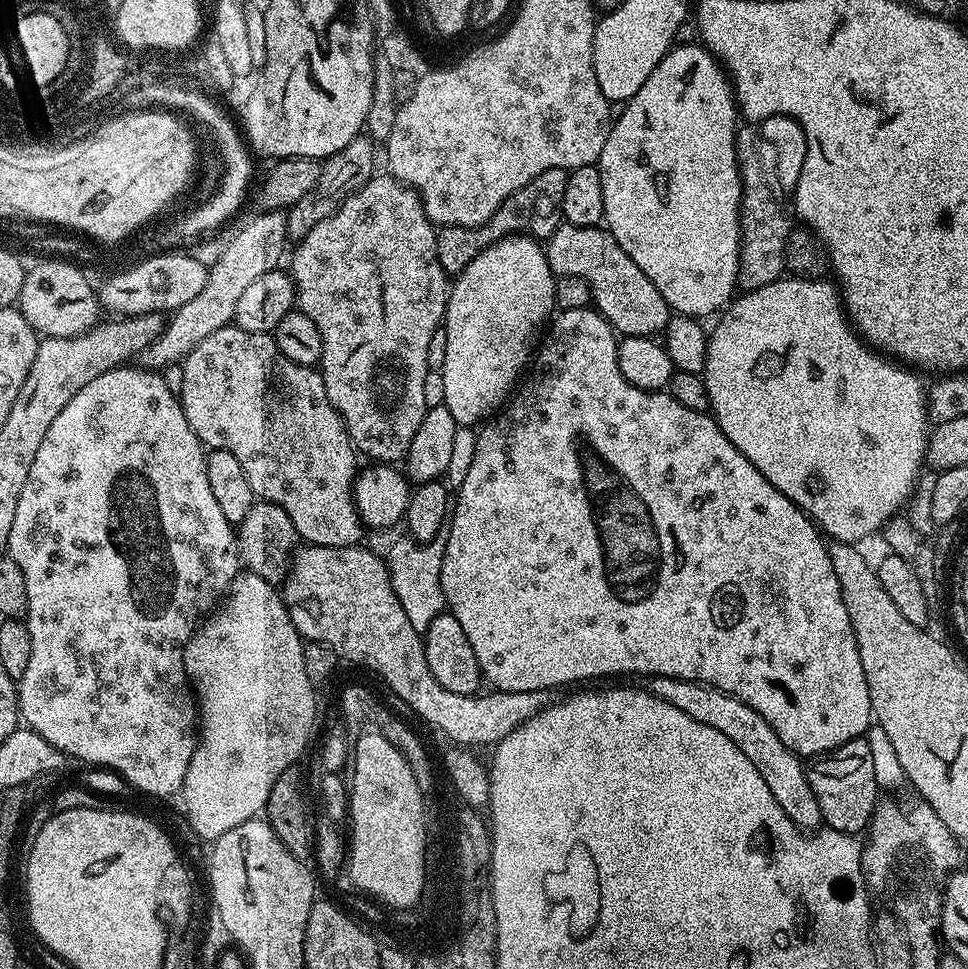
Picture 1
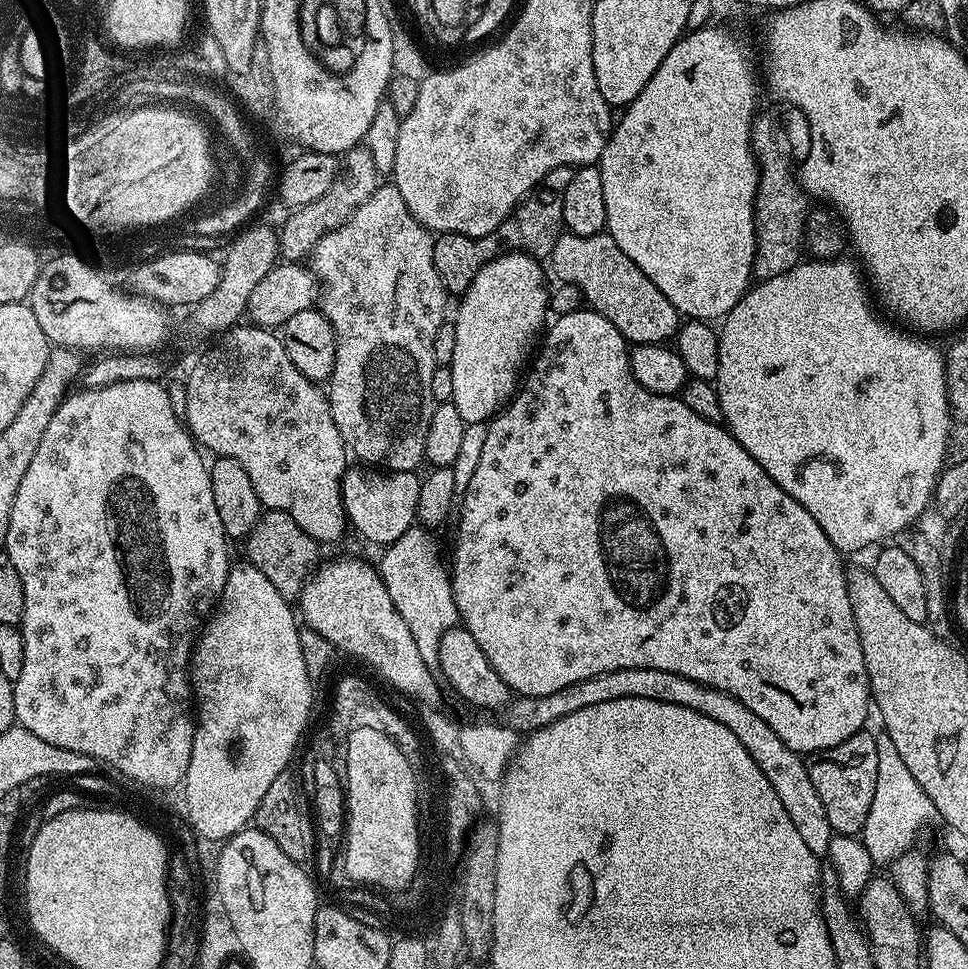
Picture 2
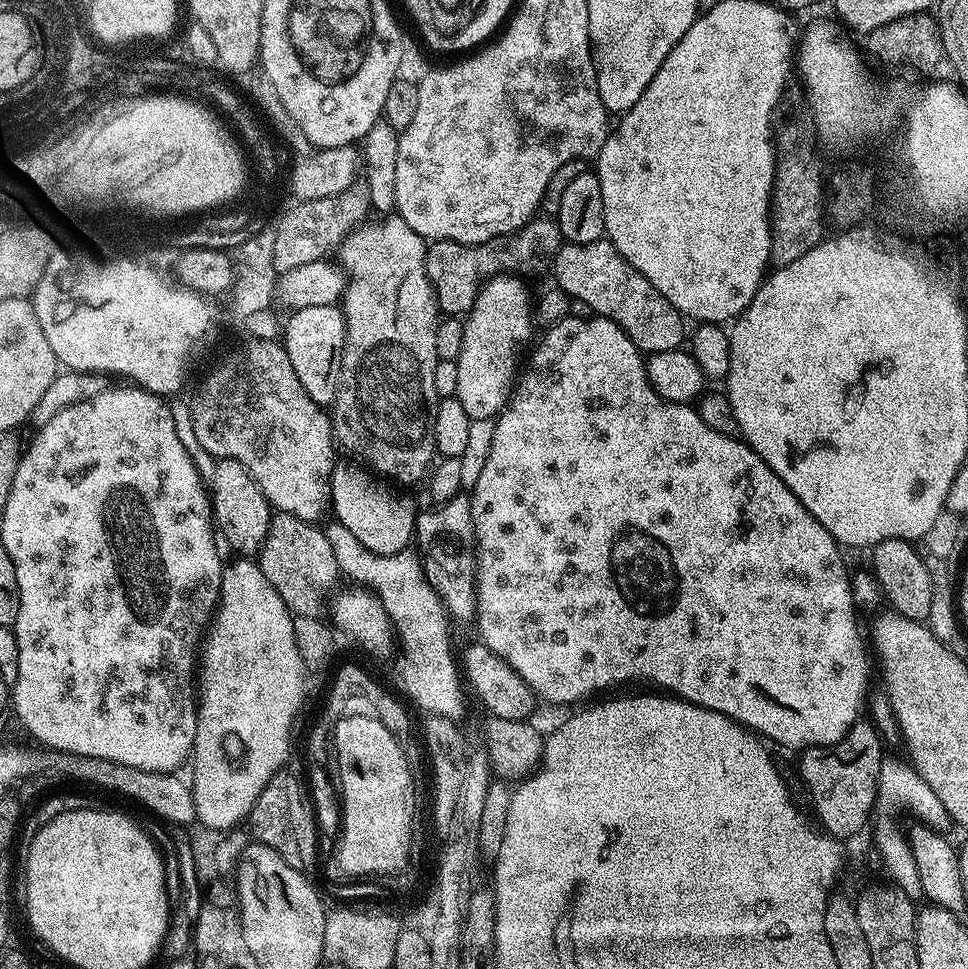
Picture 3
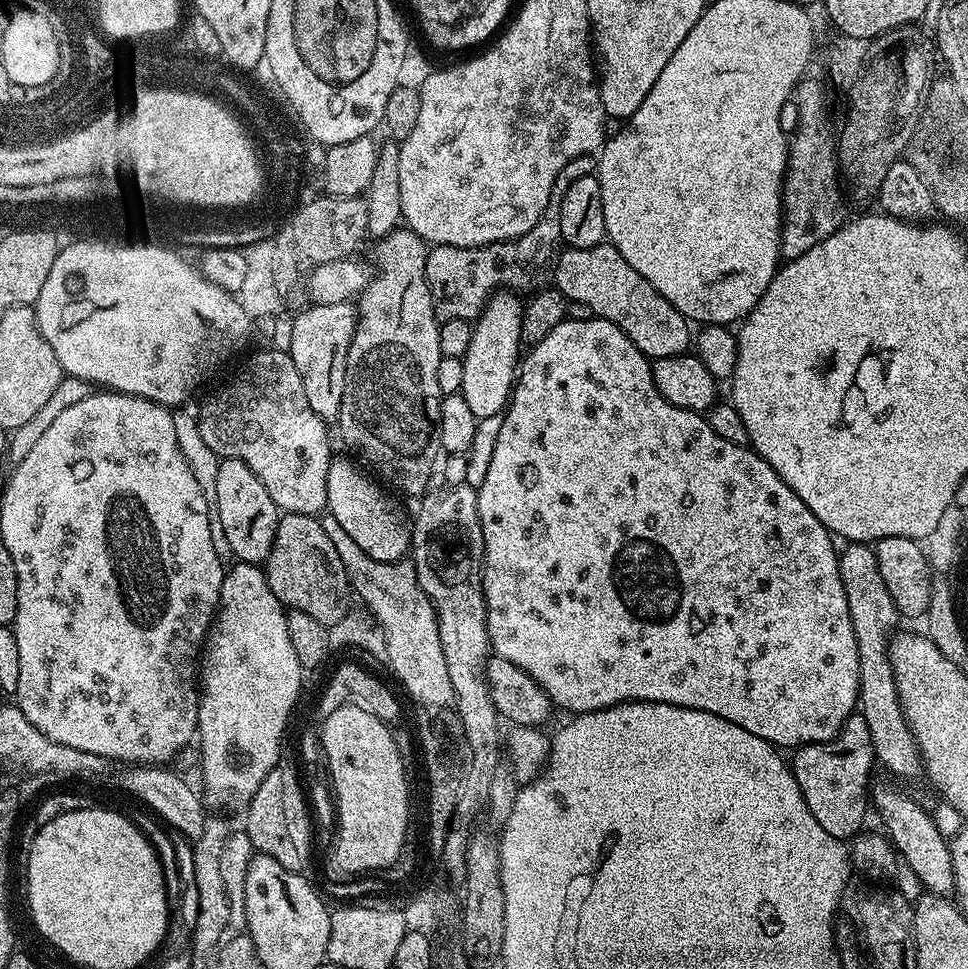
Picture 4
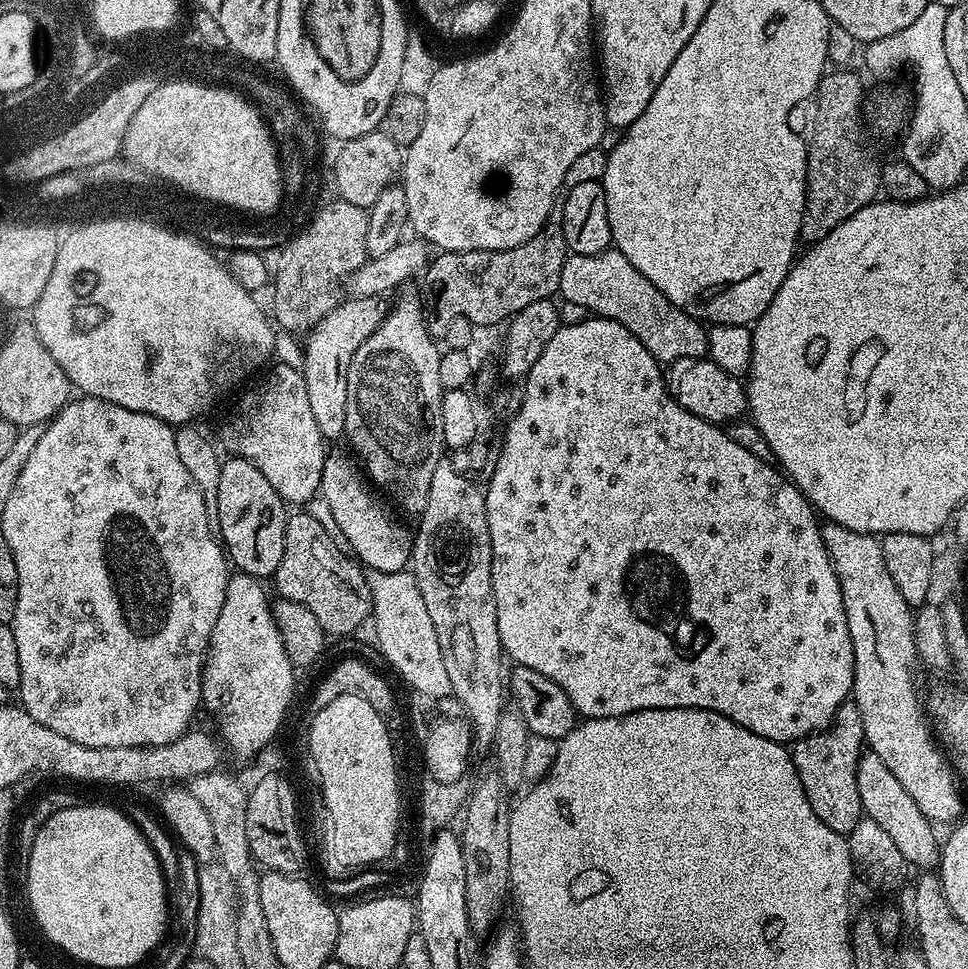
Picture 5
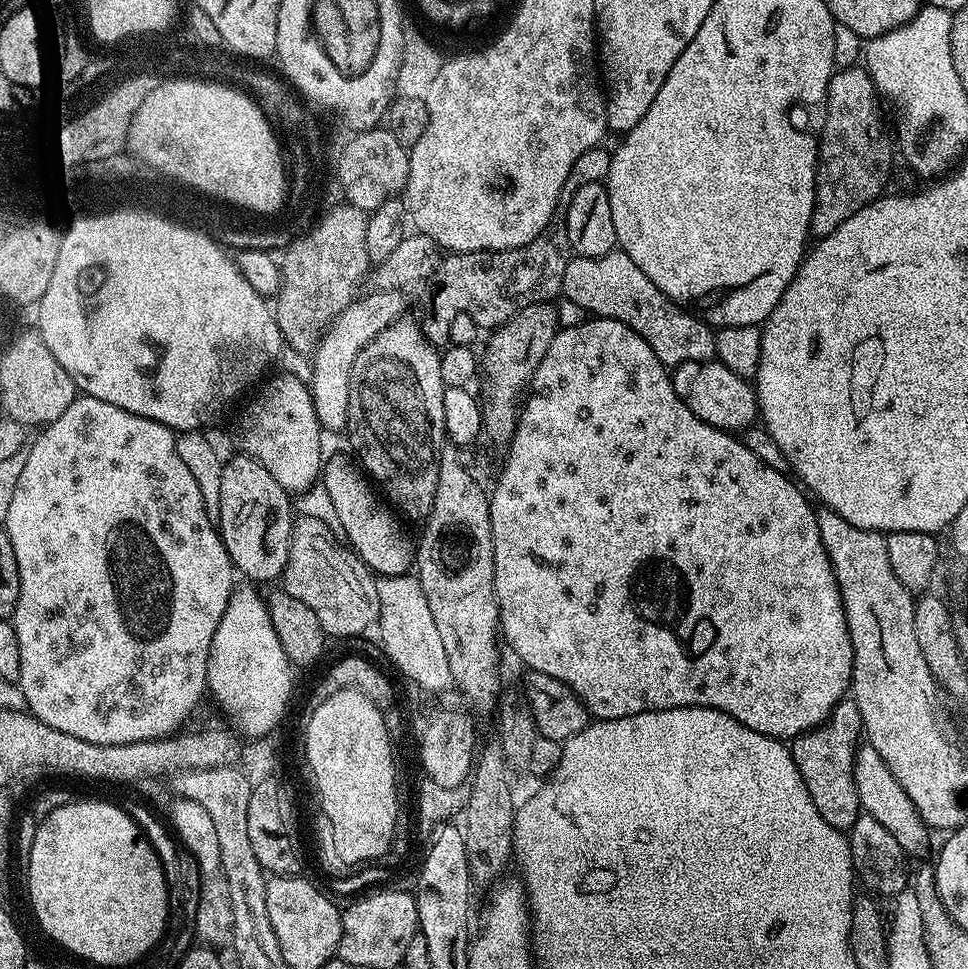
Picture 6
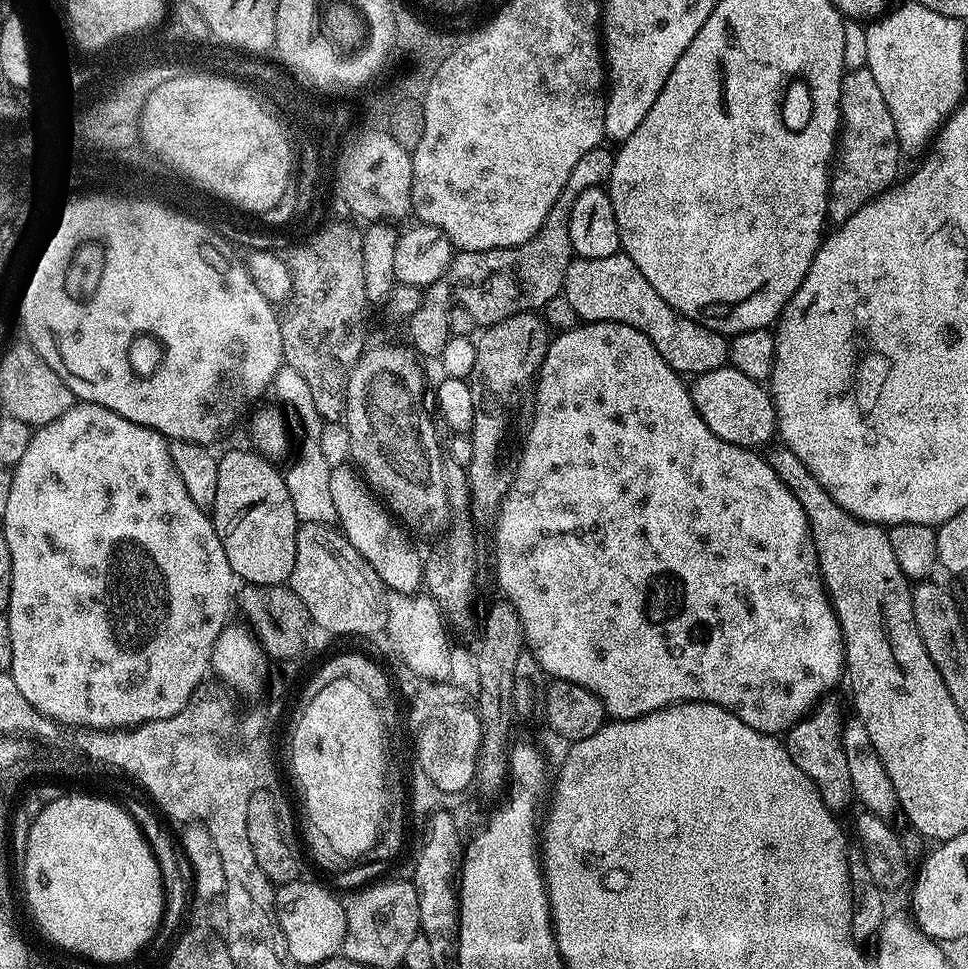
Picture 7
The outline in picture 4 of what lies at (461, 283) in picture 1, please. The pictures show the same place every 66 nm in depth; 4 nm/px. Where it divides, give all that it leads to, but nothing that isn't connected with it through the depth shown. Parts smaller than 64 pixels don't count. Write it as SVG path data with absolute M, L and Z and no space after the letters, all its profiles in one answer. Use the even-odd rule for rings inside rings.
M500 290L493 294L476 317L469 348L462 357L464 365L459 395L466 398L466 406L470 406L477 421L507 409L518 379L518 361L522 356L520 335L523 329L524 304L521 297L511 290Z

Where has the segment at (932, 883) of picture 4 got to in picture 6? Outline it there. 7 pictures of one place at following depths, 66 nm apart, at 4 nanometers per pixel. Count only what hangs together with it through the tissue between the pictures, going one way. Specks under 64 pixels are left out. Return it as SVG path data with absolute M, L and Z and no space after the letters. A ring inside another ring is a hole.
M861 743L856 749L854 786L858 786L861 809L890 830L905 854L926 853L924 851L928 848L928 835L930 835L928 825L918 814L914 802L910 802L906 790L902 790L902 786L898 786L898 778L894 778L894 774L890 774L890 766L886 766L886 762L882 762L882 754L878 754L878 750L874 750L874 746L870 743Z

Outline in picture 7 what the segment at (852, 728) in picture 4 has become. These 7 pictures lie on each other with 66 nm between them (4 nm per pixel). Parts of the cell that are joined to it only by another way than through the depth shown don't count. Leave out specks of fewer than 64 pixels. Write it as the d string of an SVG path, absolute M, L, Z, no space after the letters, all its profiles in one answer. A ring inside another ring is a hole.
M829 694L816 705L814 711L799 720L786 733L786 747L790 758L814 782L818 794L822 794L822 802L833 814L841 814L854 804L850 766L846 766L846 750L844 749L845 713L840 713L840 700L836 694Z

